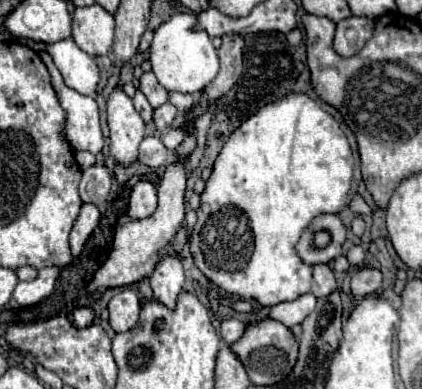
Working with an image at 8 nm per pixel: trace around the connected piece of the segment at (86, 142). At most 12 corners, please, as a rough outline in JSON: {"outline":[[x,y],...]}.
{"outline":[[40,50],[66,116],[74,150],[102,152],[96,100],[68,88]]}

